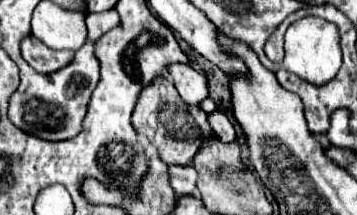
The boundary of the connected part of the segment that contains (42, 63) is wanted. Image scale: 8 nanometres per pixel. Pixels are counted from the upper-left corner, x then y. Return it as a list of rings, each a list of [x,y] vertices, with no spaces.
[[[27,36],[21,42],[21,56],[25,62],[35,68],[41,74],[51,74],[69,64],[74,58],[72,50],[52,50],[43,42],[39,42],[35,36]]]

